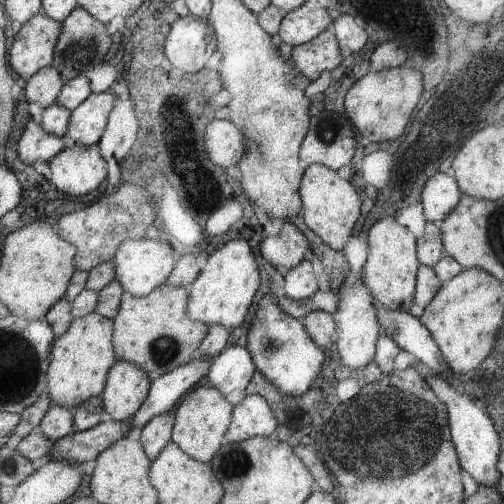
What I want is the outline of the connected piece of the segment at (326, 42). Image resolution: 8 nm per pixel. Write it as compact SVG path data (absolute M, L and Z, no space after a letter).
M323 30L323 34L315 34L311 42L291 46L289 60L295 64L295 70L307 76L311 82L317 80L323 70L335 70L335 66L341 62L341 54L337 48L339 42L333 36L335 34Z

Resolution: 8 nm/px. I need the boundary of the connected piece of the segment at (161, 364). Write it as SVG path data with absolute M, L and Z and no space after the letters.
M181 256L179 264L171 272L171 278L167 278L167 286L161 286L145 298L123 292L119 314L113 320L115 356L119 356L119 362L131 362L139 366L139 370L147 372L147 376L151 376L151 382L155 382L165 374L197 360L199 346L203 346L209 326L193 322L187 314L187 302L191 302L187 290L201 276L201 270L203 266L195 256Z

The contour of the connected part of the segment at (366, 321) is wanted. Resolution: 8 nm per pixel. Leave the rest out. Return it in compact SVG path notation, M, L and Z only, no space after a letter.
M361 280L353 284L351 288L341 286L341 296L339 296L339 306L335 310L335 348L341 366L347 370L365 370L367 366L373 364L375 360L375 344L381 334L379 322L375 318L375 300L371 300L371 294L363 288Z

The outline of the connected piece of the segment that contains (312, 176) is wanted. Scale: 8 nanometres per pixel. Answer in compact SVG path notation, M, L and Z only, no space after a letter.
M321 164L307 166L307 174L303 174L303 186L299 186L299 196L303 196L301 204L301 216L303 224L317 236L325 246L329 246L335 252L345 250L349 244L349 234L353 230L353 224L359 218L359 196L353 190L353 186L337 176L337 172L331 172L329 168Z

